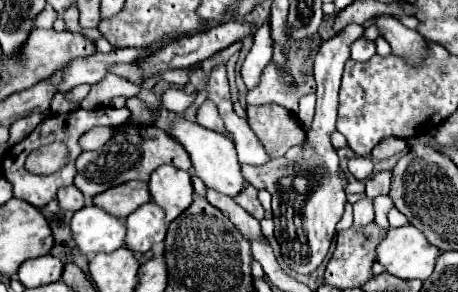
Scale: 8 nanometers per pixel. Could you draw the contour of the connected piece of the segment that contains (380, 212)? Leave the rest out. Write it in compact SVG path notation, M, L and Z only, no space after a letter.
M376 196L376 198L374 198L376 224L378 224L380 228L384 228L384 230L388 230L388 228L390 228L388 220L386 220L386 214L388 214L388 210L390 210L390 208L392 208L392 200L390 200L388 196Z

